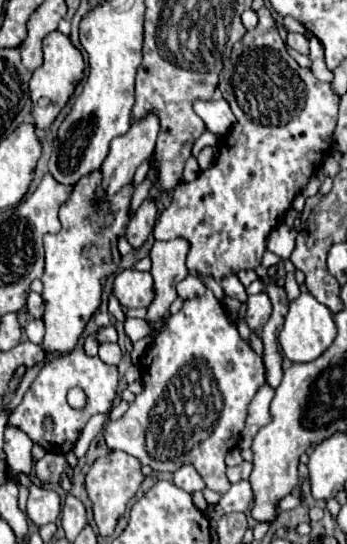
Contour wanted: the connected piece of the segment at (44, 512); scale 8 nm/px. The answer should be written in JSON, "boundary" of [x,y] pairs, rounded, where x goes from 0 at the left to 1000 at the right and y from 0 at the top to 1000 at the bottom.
{"boundary":[[[61,869],[52,873],[55,888],[84,899],[84,921],[78,921],[78,950],[107,965],[147,961],[176,943],[176,914],[170,906],[147,899],[124,899],[101,892],[84,875]]]}

